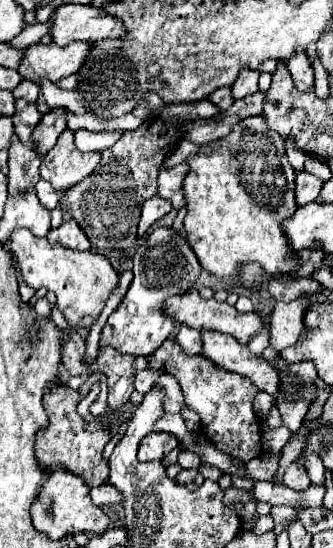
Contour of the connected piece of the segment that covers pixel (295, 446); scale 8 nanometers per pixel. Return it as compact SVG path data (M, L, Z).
M304 426L299 428L295 433L292 433L290 439L282 449L282 456L280 457L279 470L276 478L277 483L283 482L285 468L301 454L307 445L309 435L310 433Z

